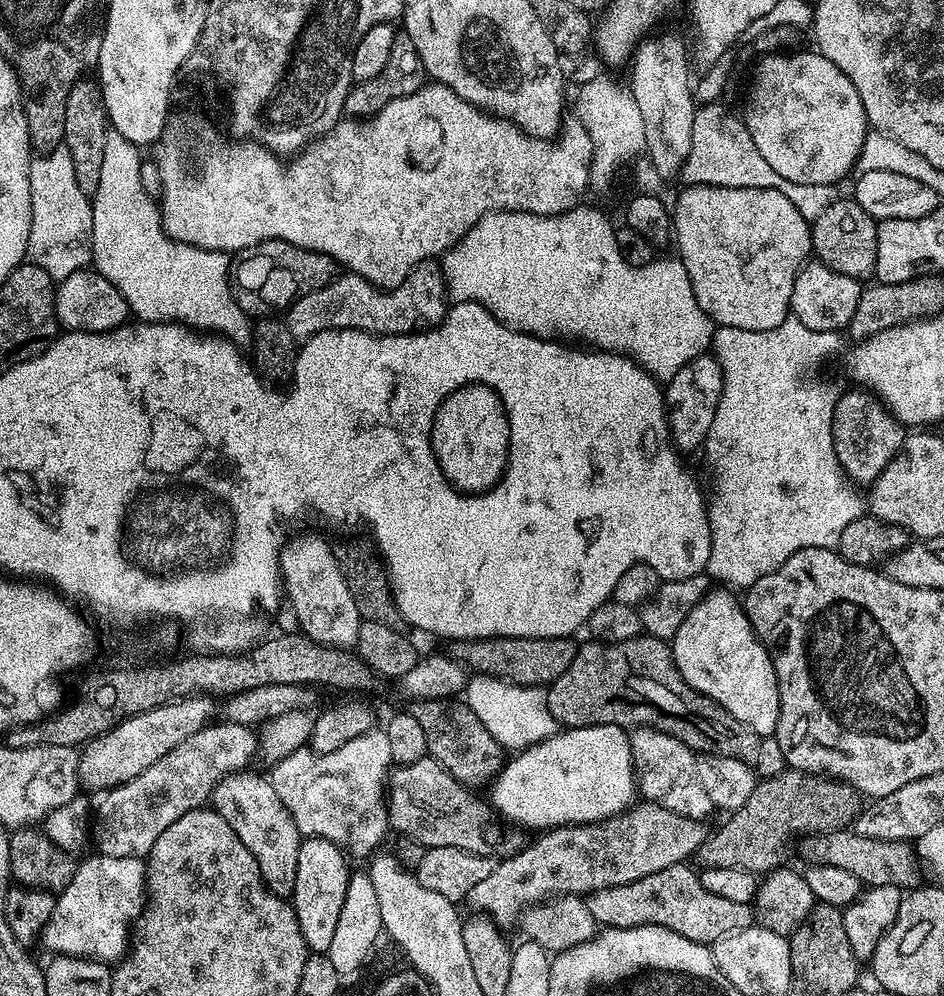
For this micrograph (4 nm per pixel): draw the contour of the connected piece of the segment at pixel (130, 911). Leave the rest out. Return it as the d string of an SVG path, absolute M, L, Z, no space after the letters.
M92 854L89 860L76 864L74 878L56 896L50 918L40 933L39 943L57 956L81 956L97 962L116 962L125 955L130 944L130 925L142 908L142 893L146 888L146 864L138 857L112 858Z

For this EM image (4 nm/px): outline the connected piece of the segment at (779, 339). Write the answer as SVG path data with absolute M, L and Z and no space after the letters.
M791 314L784 319L782 326L774 326L774 330L738 330L737 328L717 327L715 334L712 335L711 351L724 371L724 385L722 386L722 398L718 402L718 410L714 410L714 422L710 422L710 434L706 434L702 445L702 453L704 452L713 472L712 492L710 488L710 495L706 500L710 522L710 558L706 572L715 583L716 580L720 583L717 585L727 586L732 590L737 590L736 588L746 590L754 586L758 578L766 578L774 570L778 570L778 566L782 566L782 562L786 562L790 554L798 554L798 550L835 549L842 538L842 530L846 530L846 526L850 526L850 522L854 522L859 516L865 515L866 500L861 489L850 483L838 462L838 454L834 454L832 419L838 388L835 388L830 381L816 376L816 371L831 356L841 355L840 338L842 338L840 332L810 330L810 326L802 326L802 322L798 322L798 318Z

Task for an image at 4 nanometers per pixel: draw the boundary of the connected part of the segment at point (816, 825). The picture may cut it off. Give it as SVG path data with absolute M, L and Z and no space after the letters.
M783 770L777 776L772 776L768 781L757 783L756 789L750 794L750 798L746 798L746 802L742 807L736 809L735 812L731 813L727 817L728 821L721 826L720 829L715 832L715 830L709 831L708 837L702 842L702 846L694 854L694 860L700 863L699 867L701 869L705 868L727 868L729 870L746 870L747 872L754 872L757 874L767 874L770 872L775 872L777 868L781 867L785 863L784 860L788 856L788 847L793 844L797 838L803 838L806 836L818 836L822 832L838 832L847 829L849 825L855 821L856 817L860 815L862 811L862 797L856 789L850 787L849 784L843 784L841 780L833 780L823 774L809 774L806 772L798 772L795 770Z

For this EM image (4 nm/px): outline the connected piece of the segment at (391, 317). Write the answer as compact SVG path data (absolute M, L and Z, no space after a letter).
M435 259L424 261L398 287L381 290L366 278L340 274L322 290L313 290L287 309L286 323L297 341L309 340L314 334L339 328L357 328L374 336L401 336L426 328L435 328L444 321L450 307L448 288L444 284L443 267Z

